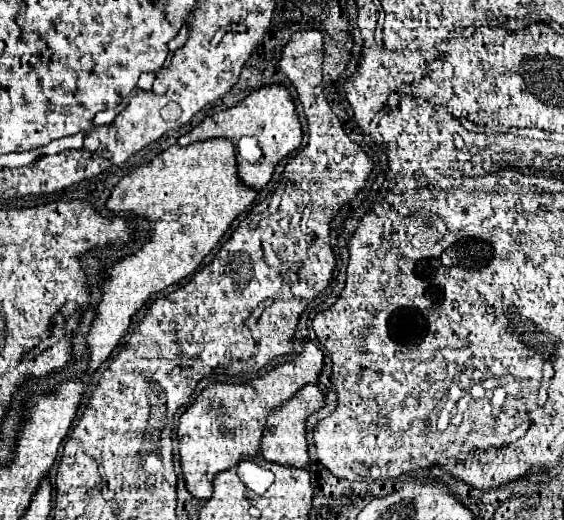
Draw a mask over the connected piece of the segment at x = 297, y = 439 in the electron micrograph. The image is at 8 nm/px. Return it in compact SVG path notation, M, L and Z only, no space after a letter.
M304 386L298 390L298 394L288 402L282 404L274 414L270 414L266 422L266 436L262 436L262 458L268 462L276 462L282 466L294 466L294 468L308 468L310 466L310 454L308 454L308 442L306 442L306 422L308 416L322 408L326 402L326 394L318 390L318 386Z

